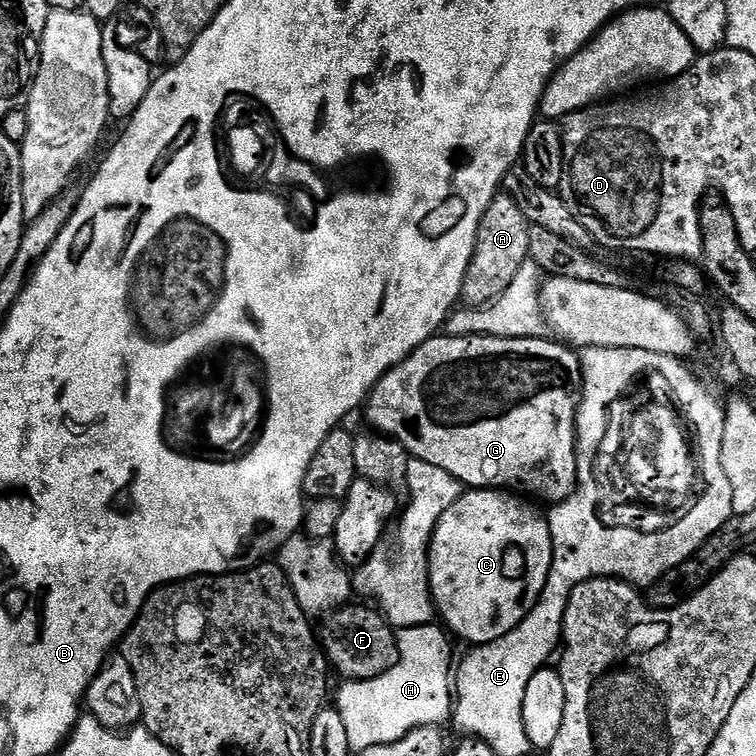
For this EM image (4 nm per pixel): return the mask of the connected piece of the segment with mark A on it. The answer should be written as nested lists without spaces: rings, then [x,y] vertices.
[[[498,194],[490,202],[482,222],[478,226],[478,238],[466,278],[462,282],[460,295],[468,306],[487,306],[497,300],[518,278],[518,270],[529,263],[528,247],[530,246],[529,223],[518,208],[518,202],[506,194]]]

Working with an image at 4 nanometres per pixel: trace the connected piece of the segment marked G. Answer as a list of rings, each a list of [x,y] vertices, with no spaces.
[[[437,334],[412,351],[401,364],[394,366],[368,393],[366,409],[368,420],[375,431],[391,436],[408,452],[409,457],[430,462],[442,472],[450,474],[461,485],[473,488],[515,490],[529,497],[537,496],[548,506],[555,506],[568,499],[576,488],[576,411],[580,408],[584,374],[582,360],[571,347],[549,338],[509,338],[506,336],[445,336]]]

